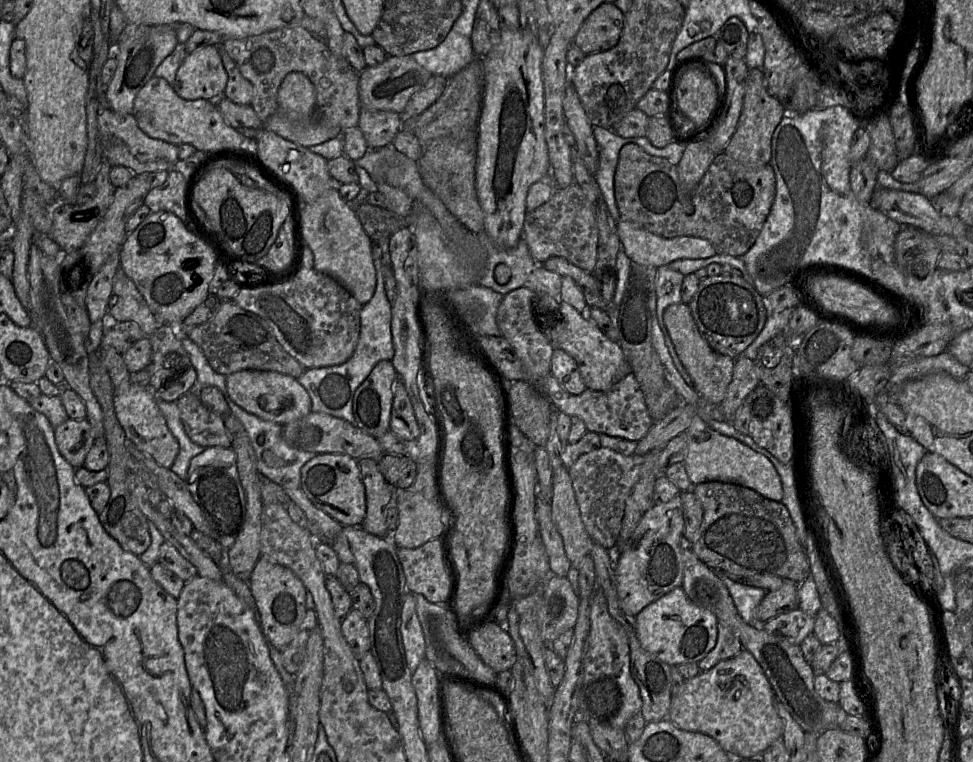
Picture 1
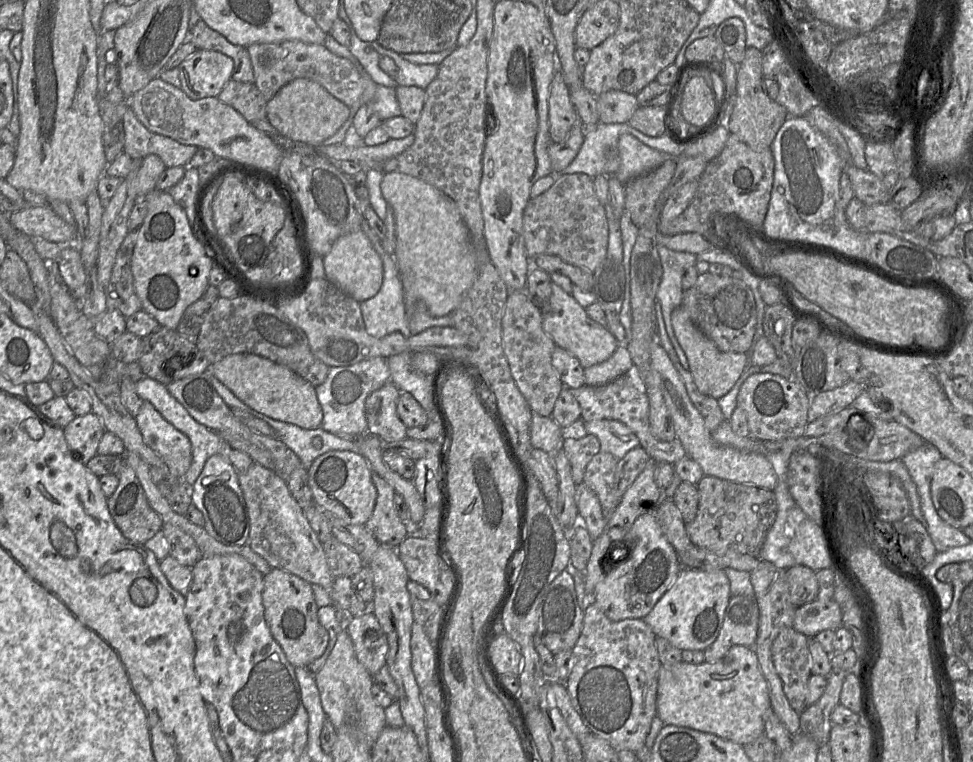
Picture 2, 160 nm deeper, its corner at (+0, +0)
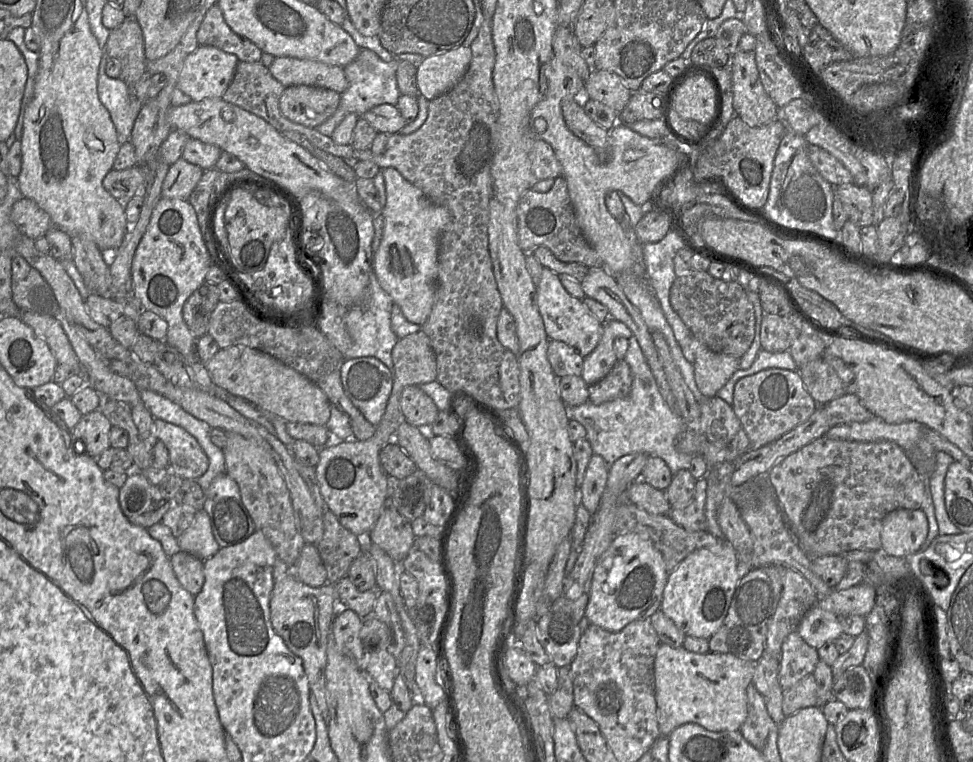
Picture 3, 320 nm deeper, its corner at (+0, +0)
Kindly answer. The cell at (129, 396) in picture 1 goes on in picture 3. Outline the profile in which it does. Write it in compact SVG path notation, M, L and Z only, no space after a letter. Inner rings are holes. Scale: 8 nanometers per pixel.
M154 419L157 440L162 441L169 453L169 471L184 480L196 480L209 467L209 459L199 442L184 428Z

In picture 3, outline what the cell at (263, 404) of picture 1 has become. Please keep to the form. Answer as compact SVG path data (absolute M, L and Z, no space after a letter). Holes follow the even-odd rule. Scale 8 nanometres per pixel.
M245 345L222 348L205 363L205 367L215 385L286 422L325 426L329 420L331 404L324 392L304 375L261 350Z

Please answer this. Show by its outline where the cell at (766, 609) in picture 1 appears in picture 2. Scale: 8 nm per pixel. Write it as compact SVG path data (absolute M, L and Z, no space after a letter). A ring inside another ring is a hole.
M796 565L786 569L789 598L794 606L799 608L816 600L819 585L815 572L803 565Z

